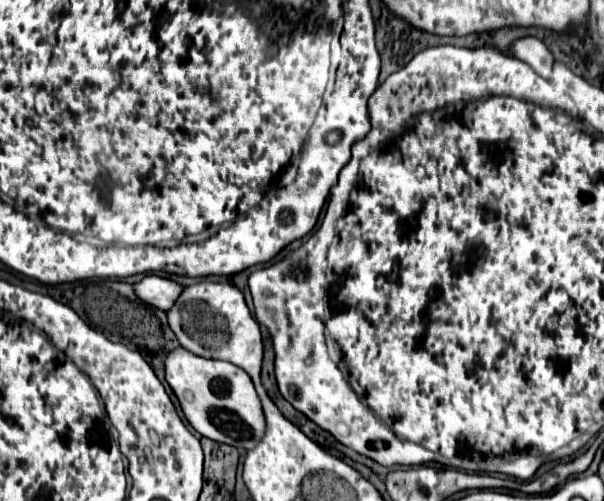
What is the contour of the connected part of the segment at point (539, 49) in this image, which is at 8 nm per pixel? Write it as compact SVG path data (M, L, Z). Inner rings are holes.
M526 36L526 38L518 38L510 44L510 52L526 62L528 66L532 66L540 76L548 76L550 70L552 70L552 62L554 62L554 56L552 52L544 46L542 40L538 38L532 38L532 36Z

